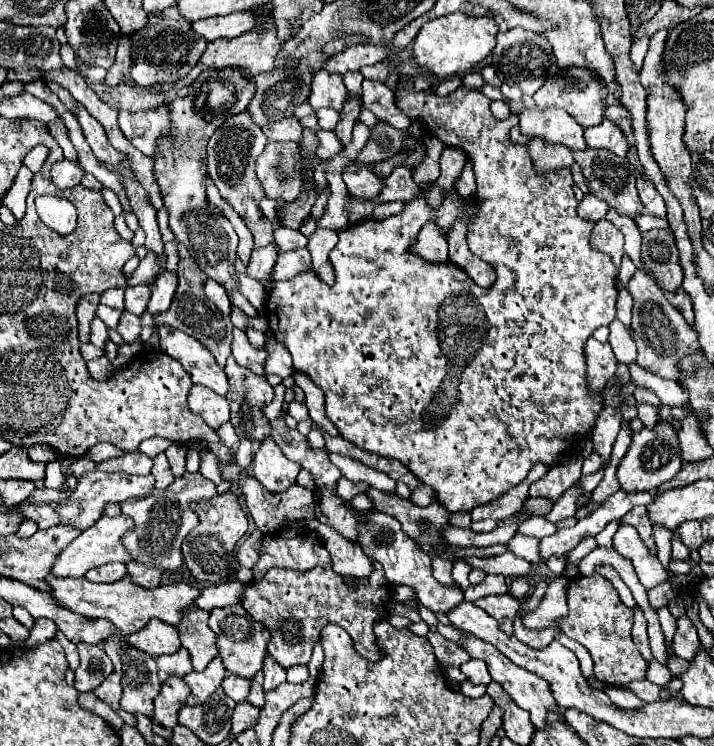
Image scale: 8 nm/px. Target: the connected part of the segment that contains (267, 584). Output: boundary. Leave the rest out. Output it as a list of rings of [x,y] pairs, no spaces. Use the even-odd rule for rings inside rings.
[[[377,560],[373,562],[373,572],[367,578],[355,578],[349,584],[343,576],[333,572],[333,566],[317,566],[307,572],[295,570],[269,570],[263,580],[251,582],[245,588],[243,608],[251,618],[265,624],[271,632],[269,656],[273,656],[283,668],[291,668],[295,664],[307,664],[311,658],[313,646],[319,642],[319,634],[325,624],[337,624],[349,632],[355,640],[355,648],[361,656],[375,656],[375,634],[373,624],[383,618],[387,602],[393,592],[387,586],[387,578],[383,576],[383,566]]]

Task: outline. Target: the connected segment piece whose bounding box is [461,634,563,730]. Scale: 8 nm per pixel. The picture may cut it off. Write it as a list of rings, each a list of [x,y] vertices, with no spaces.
[[[465,634],[465,640],[461,642],[461,646],[471,654],[471,658],[481,658],[481,660],[487,662],[491,678],[505,688],[505,692],[513,698],[513,702],[515,702],[519,708],[529,710],[529,714],[531,714],[531,724],[533,724],[537,730],[543,730],[543,728],[547,726],[547,714],[549,714],[549,712],[563,714],[563,710],[559,708],[559,704],[555,702],[555,698],[553,698],[553,694],[551,694],[551,686],[549,686],[547,680],[539,678],[537,674],[531,674],[531,672],[525,670],[525,668],[519,668],[519,666],[513,664],[507,656],[503,656],[493,644],[487,644],[487,642],[483,642],[483,640],[475,638],[475,636],[467,636],[467,634]]]

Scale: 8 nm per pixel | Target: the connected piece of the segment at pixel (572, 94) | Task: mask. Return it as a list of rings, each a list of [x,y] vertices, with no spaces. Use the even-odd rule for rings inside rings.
[[[569,68],[565,78],[547,80],[535,94],[533,100],[539,108],[563,108],[567,110],[583,128],[597,126],[603,120],[603,84],[591,76],[591,72],[583,72],[583,68]]]

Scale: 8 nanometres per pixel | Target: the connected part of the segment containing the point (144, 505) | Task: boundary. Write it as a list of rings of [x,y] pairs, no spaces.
[[[186,472],[182,477],[175,478],[174,483],[165,490],[153,490],[145,498],[127,498],[125,502],[121,502],[121,512],[135,520],[135,530],[127,532],[125,536],[125,548],[131,552],[133,560],[155,564],[161,570],[177,570],[183,564],[181,544],[185,536],[199,524],[199,516],[191,508],[191,502],[211,500],[215,496],[217,490],[213,482],[209,482],[198,472]]]

